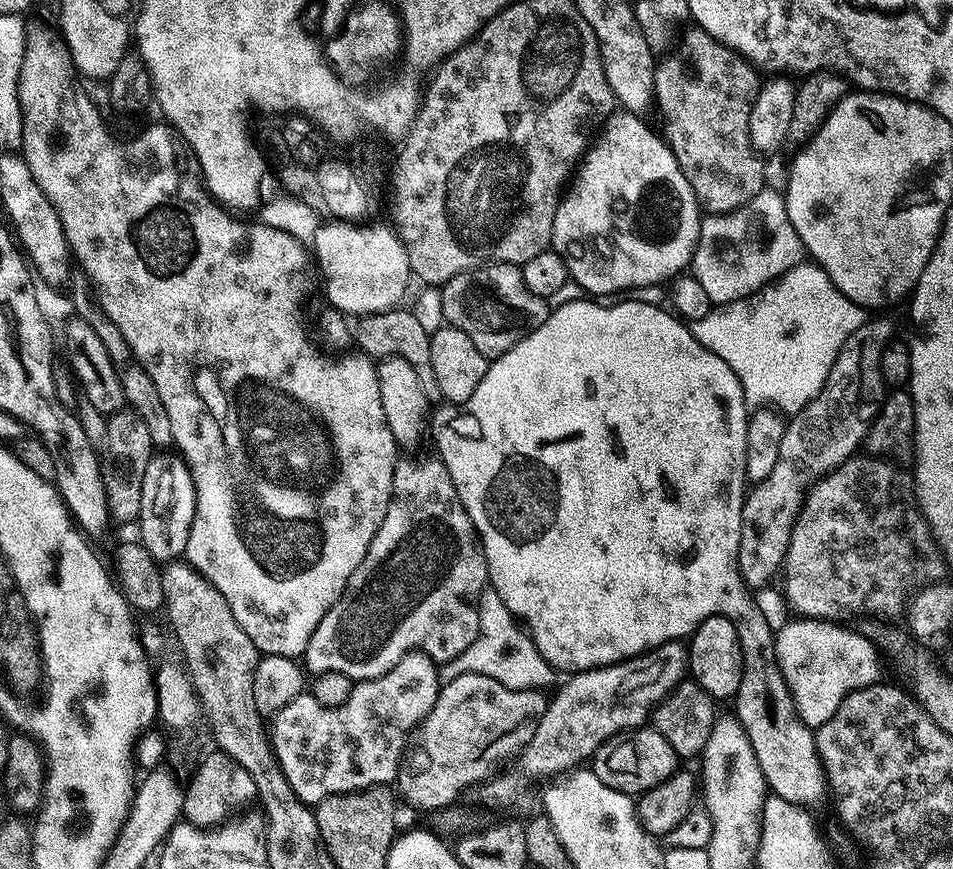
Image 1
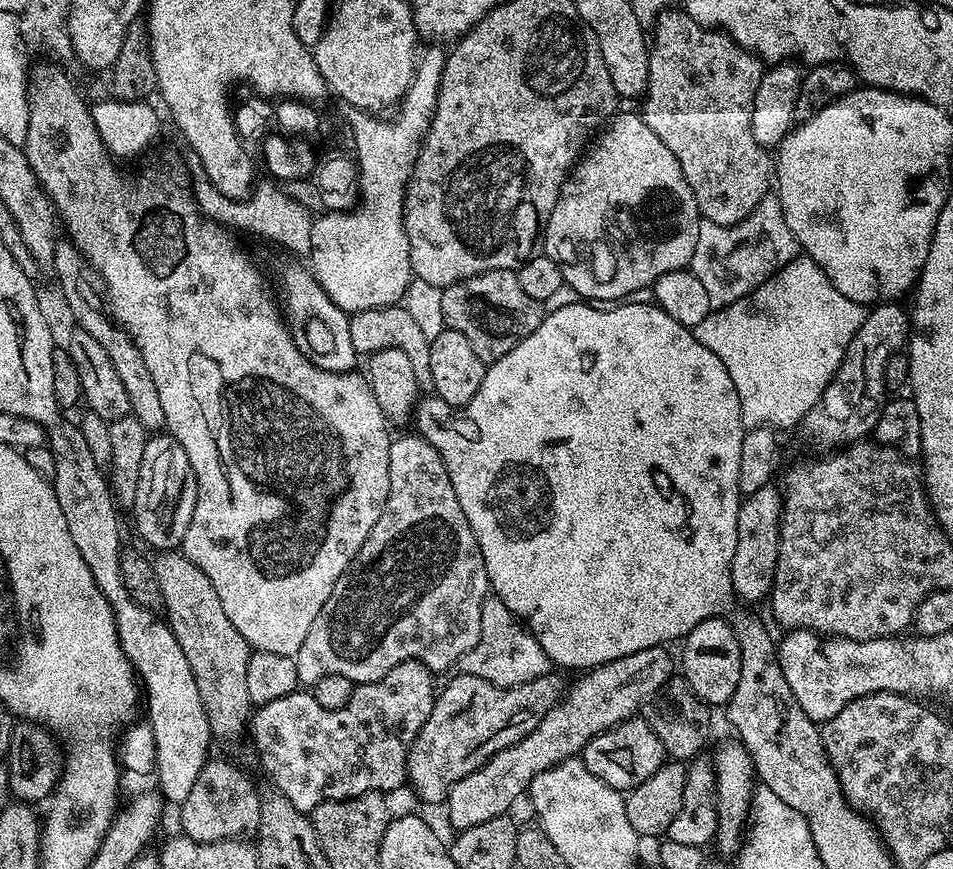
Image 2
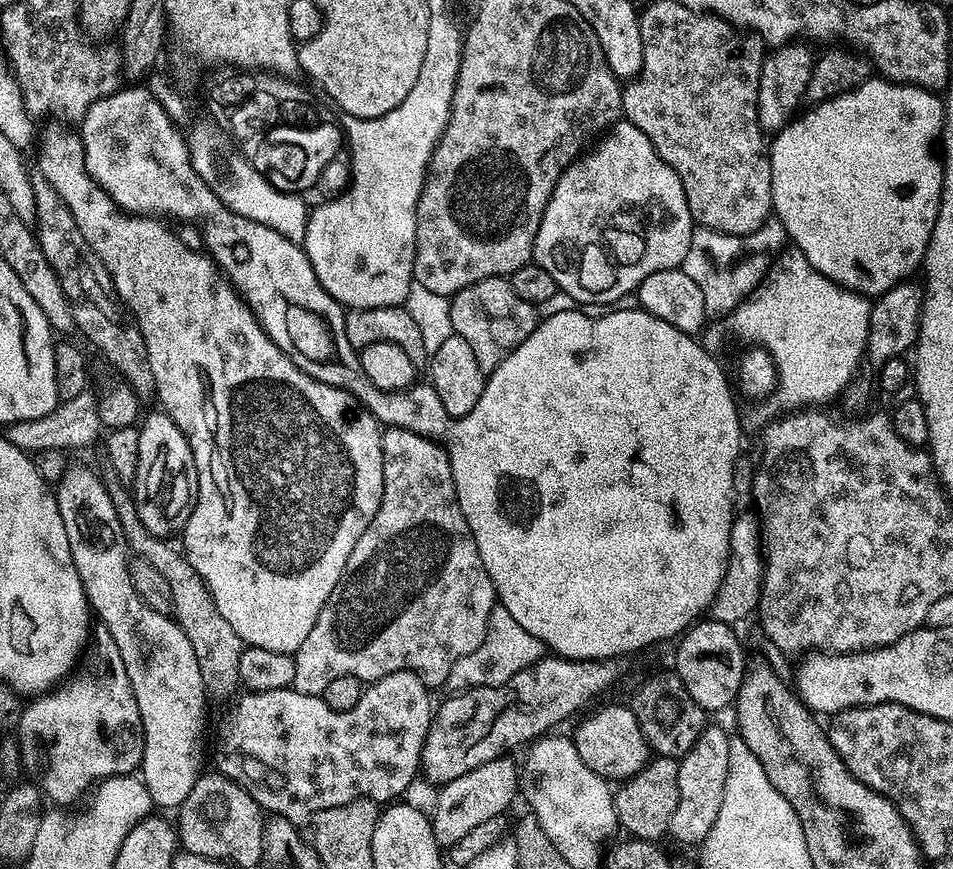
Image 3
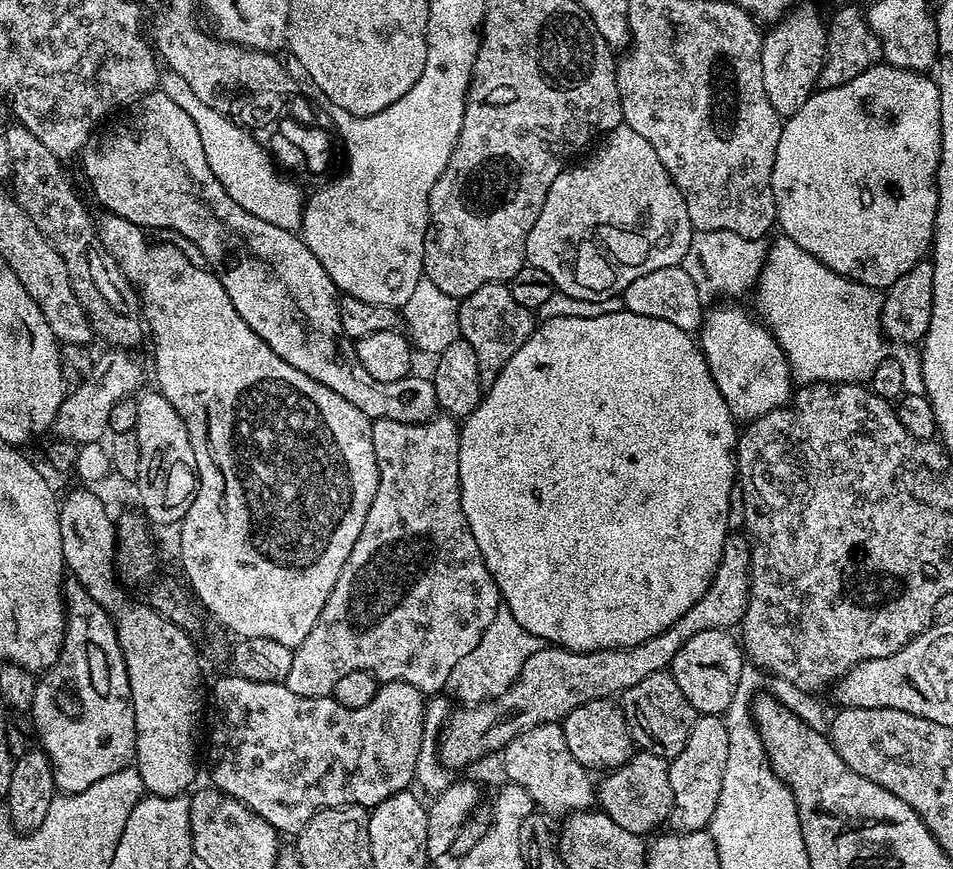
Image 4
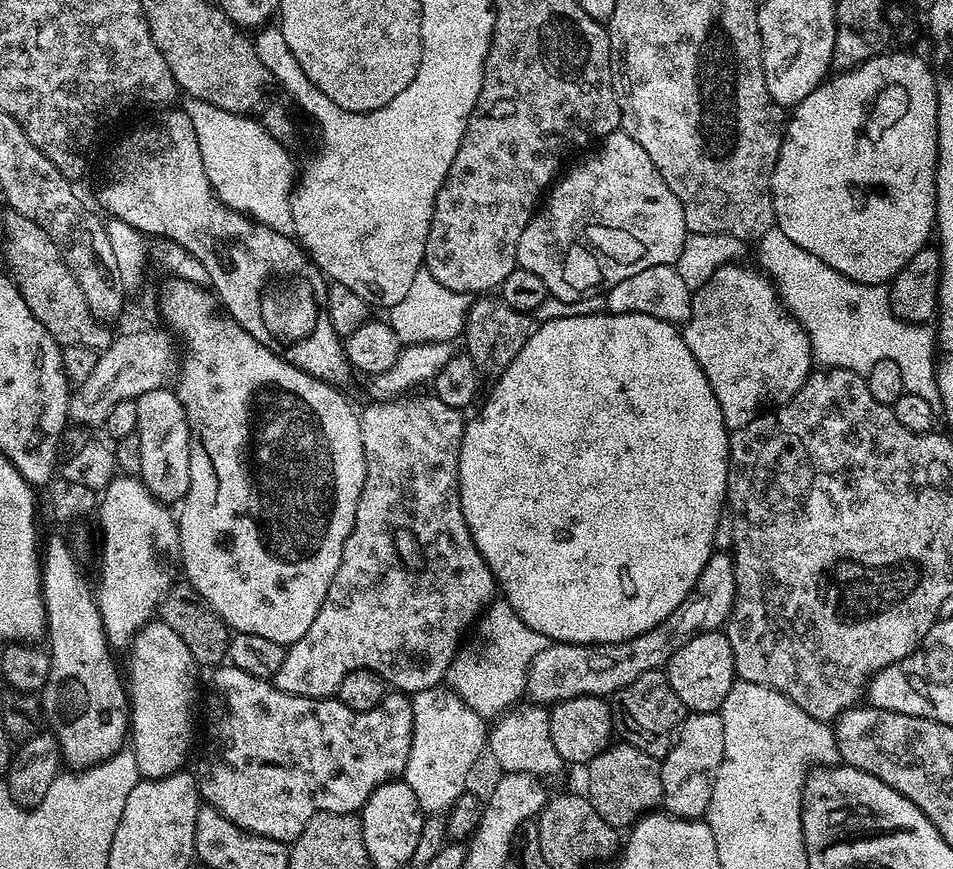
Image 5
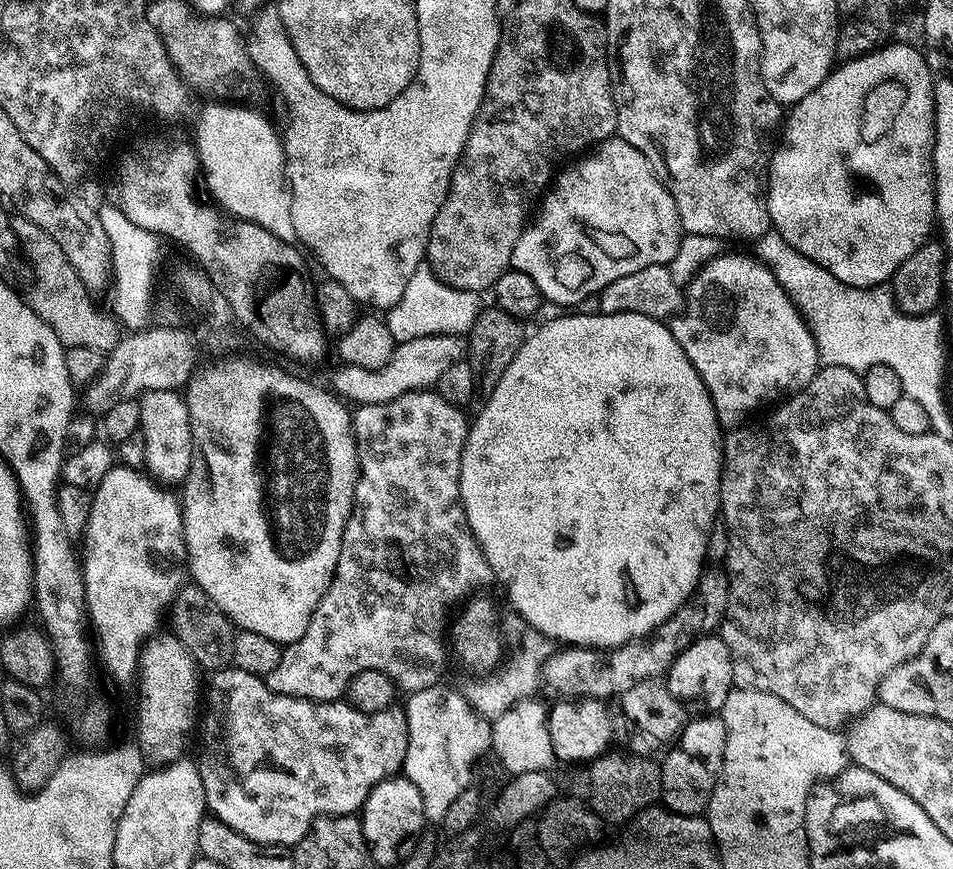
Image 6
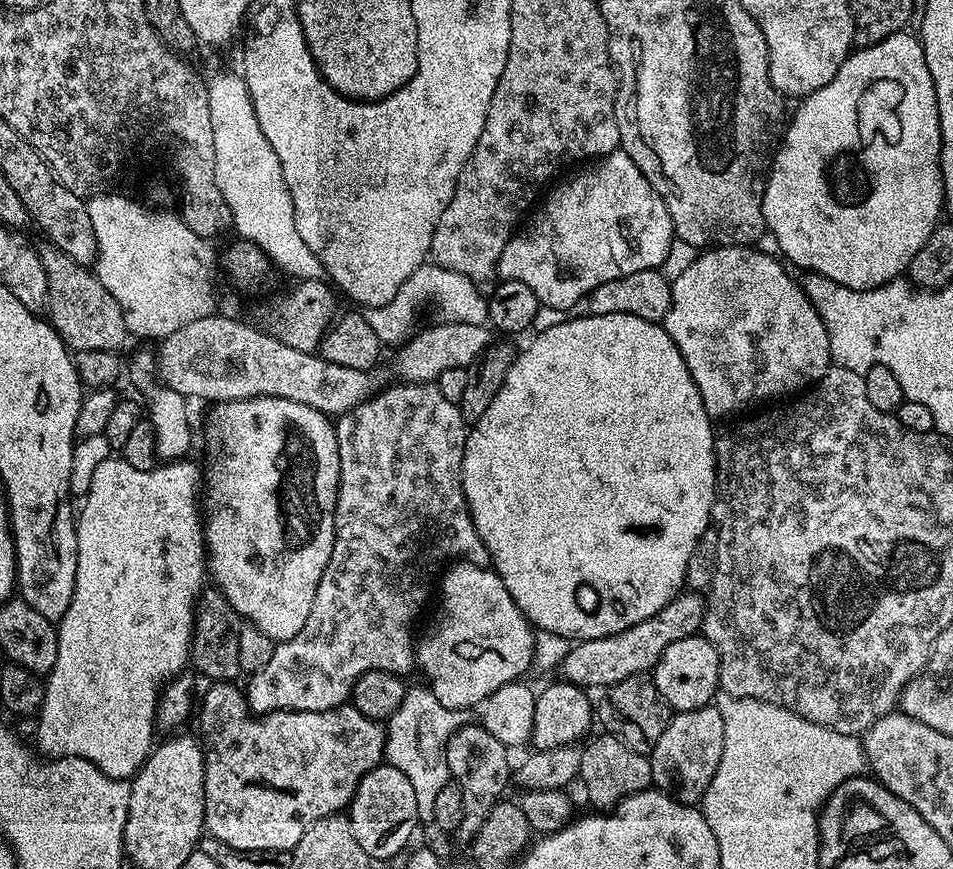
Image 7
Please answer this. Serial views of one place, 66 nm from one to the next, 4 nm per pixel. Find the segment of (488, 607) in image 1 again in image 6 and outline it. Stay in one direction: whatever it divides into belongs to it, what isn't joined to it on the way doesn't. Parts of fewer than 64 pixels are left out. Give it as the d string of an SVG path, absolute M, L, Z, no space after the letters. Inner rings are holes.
M513 619L512 640L516 643L516 653L499 670L485 675L466 689L467 700L478 712L487 718L502 714L515 700L526 700L537 695L536 687L541 687L544 667L554 651L554 642L546 634L534 630L522 619ZM505 667L505 668L504 668ZM504 668L504 669L503 669ZM501 671L501 672L500 672Z

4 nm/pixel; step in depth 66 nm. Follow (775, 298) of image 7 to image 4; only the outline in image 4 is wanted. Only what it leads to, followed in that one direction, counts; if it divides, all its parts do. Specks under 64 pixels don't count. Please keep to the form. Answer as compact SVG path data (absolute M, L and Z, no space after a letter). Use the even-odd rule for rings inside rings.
M720 302L705 311L704 319L698 329L698 343L704 351L714 382L718 382L718 390L722 390L722 398L726 398L726 406L732 417L738 422L751 422L762 418L770 410L787 404L792 398L794 381L782 346L759 319L753 318L750 312L748 317L747 310L739 308L736 304L738 303Z

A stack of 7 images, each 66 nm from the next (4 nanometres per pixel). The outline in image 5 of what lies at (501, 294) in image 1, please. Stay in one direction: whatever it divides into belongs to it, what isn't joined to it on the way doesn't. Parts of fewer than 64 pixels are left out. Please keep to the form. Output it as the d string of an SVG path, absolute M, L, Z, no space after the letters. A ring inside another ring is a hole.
M488 294L471 301L468 317L464 323L462 341L466 354L474 362L474 370L481 381L494 382L504 373L506 366L518 358L518 350L527 342L530 335L529 317L525 313L506 306L506 302Z

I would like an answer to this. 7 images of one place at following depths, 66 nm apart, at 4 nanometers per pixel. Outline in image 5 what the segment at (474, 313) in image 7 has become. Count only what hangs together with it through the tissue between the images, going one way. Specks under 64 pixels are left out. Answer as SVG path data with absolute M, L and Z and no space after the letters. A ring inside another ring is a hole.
M427 270L414 274L414 286L406 293L402 302L390 310L390 323L394 334L398 334L401 345L433 344L434 342L452 342L463 333L468 317L470 300L463 292L451 292L434 278Z

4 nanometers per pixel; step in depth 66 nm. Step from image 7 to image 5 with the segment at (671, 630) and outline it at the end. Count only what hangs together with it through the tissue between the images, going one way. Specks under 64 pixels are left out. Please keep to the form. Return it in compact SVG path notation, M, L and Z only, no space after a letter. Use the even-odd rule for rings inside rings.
M724 550L713 551L708 565L702 570L696 587L687 600L683 600L658 626L649 632L623 640L621 644L562 644L549 643L548 648L538 654L528 673L527 691L532 692L531 703L536 706L551 706L562 700L573 700L579 696L611 697L618 694L630 682L642 678L642 674L663 669L672 657L690 638L703 632L723 629L728 622L736 597L734 562Z

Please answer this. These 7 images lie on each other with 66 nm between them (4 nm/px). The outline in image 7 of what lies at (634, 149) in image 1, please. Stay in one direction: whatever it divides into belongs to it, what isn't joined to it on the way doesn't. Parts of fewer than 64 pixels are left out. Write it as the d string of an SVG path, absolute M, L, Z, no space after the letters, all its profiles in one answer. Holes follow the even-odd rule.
M617 150L597 159L591 166L581 168L584 169L577 176L562 181L549 194L548 201L541 206L540 213L525 232L517 231L512 240L506 242L506 250L502 250L502 258L496 263L496 276L500 280L526 282L541 304L565 310L574 306L574 302L587 298L594 289L602 286L602 282L638 270L659 269L674 239L670 210L666 208L663 196L644 177L630 154Z

